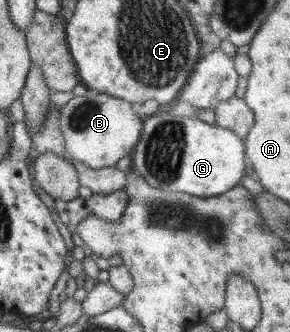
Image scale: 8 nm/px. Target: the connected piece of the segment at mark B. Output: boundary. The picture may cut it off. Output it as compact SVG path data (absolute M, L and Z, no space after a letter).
M92 89L83 96L73 97L59 111L59 129L68 158L92 170L115 167L120 159L132 152L142 134L143 117L132 111L132 104Z

